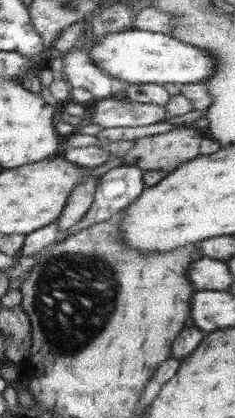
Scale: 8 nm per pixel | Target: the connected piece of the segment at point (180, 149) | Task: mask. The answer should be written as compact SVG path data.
M175 126L174 129L167 133L136 139L132 149L123 156L124 161L122 161L122 164L138 166L143 171L161 170L170 173L182 163L188 162L200 155L199 146L203 137L204 135L192 126Z

